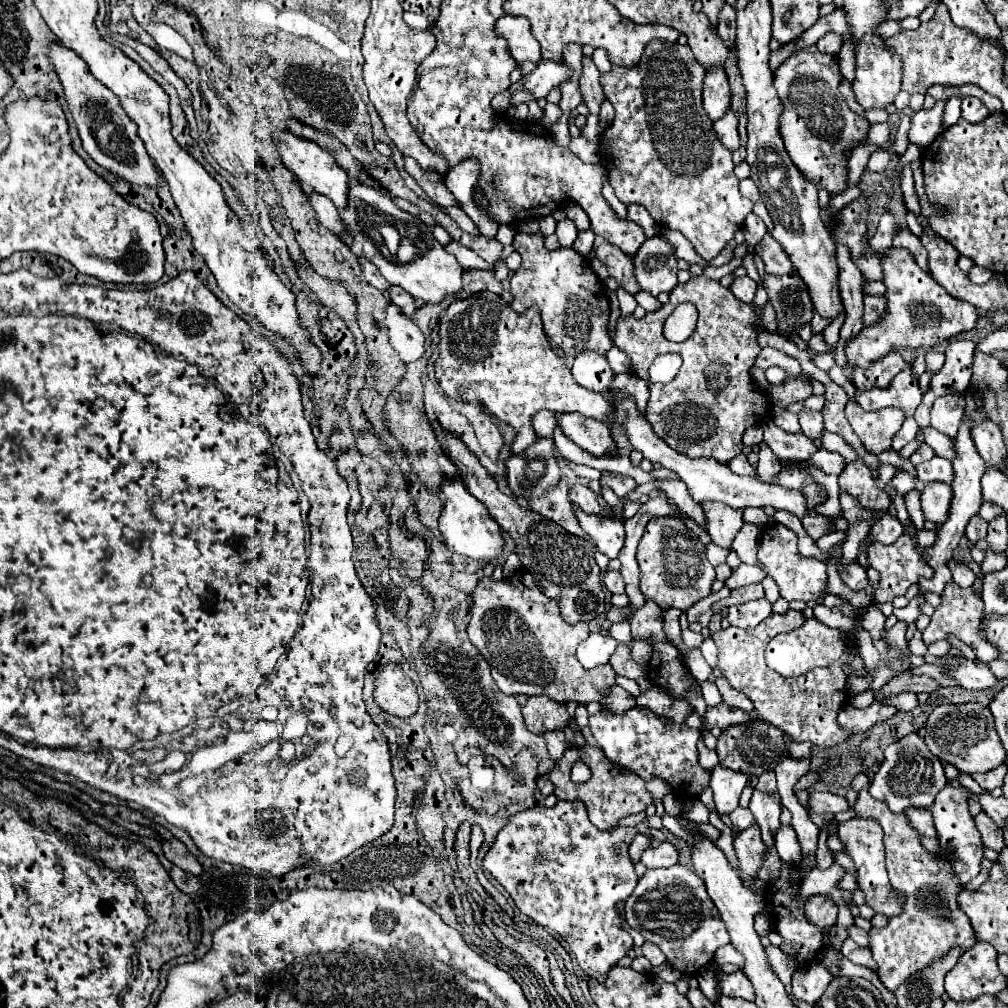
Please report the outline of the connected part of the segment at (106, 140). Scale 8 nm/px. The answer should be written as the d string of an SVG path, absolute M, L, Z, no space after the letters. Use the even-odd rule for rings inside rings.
M53 44L49 58L63 84L67 106L77 122L85 152L99 166L113 172L121 180L127 180L129 184L137 184L137 186L157 188L157 184L161 180L161 172L159 172L157 164L149 158L143 140L139 140L139 136L137 136L137 124L125 114L119 98L89 72L87 64L83 60L79 60L79 56L75 52L71 52L69 48Z

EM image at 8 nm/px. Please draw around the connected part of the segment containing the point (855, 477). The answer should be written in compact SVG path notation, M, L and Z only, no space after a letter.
M863 460L847 464L847 468L839 476L839 494L847 492L849 496L855 496L859 504L865 508L885 508L889 506L887 492L879 490L873 480L869 480L869 468Z

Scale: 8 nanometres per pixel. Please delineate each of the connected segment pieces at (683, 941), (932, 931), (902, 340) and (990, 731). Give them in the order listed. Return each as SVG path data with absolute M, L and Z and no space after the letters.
M681 864L647 870L625 902L625 918L647 942L657 944L667 956L667 962L681 974L695 976L713 962L713 954L719 946L731 942L723 920L719 920L719 910L711 904L703 888L703 878Z
M867 787L858 792L853 810L859 818L875 818L881 824L885 832L885 858L891 886L907 896L903 914L889 918L885 928L871 928L869 932L871 952L879 966L879 978L887 990L893 992L911 974L929 966L931 960L947 954L951 946L971 948L977 938L969 918L957 906L957 896L963 886L959 886L957 876L945 860L935 858L921 846L917 832L907 824L907 818L895 816L887 804L870 795Z
M891 248L883 254L883 272L887 284L887 300L889 308L883 314L881 324L867 326L857 338L847 344L847 358L851 366L869 368L869 364L893 348L917 348L917 346L933 346L947 338L953 338L961 332L969 332L975 328L979 320L979 312L973 304L965 300L955 300L949 296L925 270L921 270L911 254L903 248Z
M977 702L935 706L929 718L925 720L923 736L933 756L937 756L941 762L955 766L959 772L967 772L967 774L989 772L991 768L1007 760L1003 744L995 732L995 724L993 724L993 716L989 708Z

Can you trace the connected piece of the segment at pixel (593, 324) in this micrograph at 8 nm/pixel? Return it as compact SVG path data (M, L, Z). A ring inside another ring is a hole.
M517 232L513 248L521 254L523 262L511 276L511 308L515 312L525 312L537 306L545 324L545 334L569 356L593 350L597 354L607 354L613 348L609 338L609 300L603 282L593 272L587 258L577 254L573 248L547 250L543 244L545 236Z

